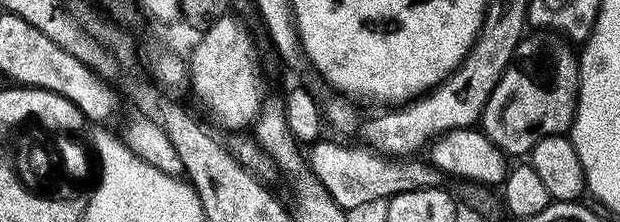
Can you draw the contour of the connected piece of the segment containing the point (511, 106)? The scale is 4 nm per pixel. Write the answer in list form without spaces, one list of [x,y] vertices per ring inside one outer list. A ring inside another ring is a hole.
[[[538,30],[535,36],[527,35],[514,51],[512,62],[504,70],[500,82],[496,82],[496,90],[488,98],[482,111],[481,131],[507,157],[522,158],[538,140],[545,136],[560,136],[569,133],[574,123],[574,109],[578,107],[578,73],[580,60],[569,43],[561,35],[551,34],[546,30]]]

